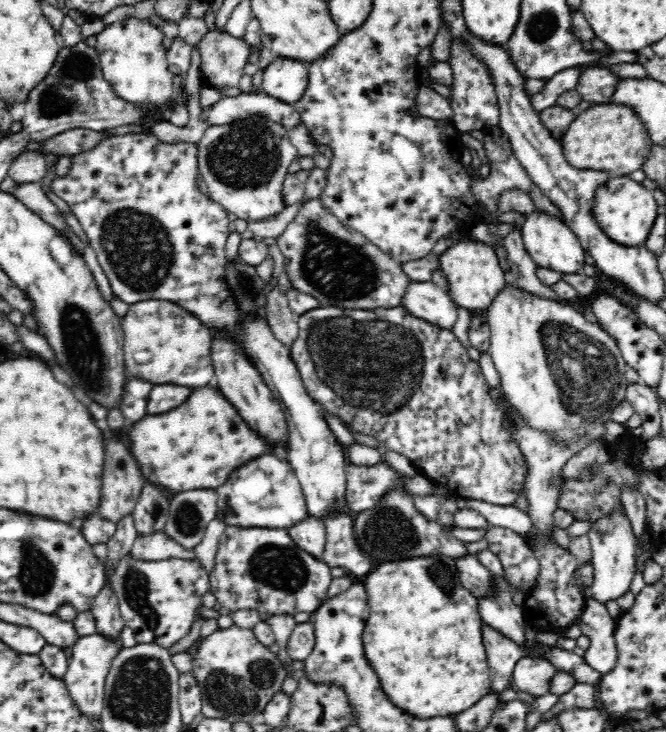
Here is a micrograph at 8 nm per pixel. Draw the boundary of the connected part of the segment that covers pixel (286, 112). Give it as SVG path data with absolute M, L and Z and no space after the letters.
M244 94L235 98L223 97L210 108L202 110L202 117L208 126L223 125L248 116L263 116L276 124L281 124L286 130L298 126L301 114L290 104L273 98L270 94Z

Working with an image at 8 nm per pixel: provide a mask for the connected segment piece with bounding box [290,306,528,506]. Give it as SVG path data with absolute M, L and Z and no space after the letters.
M403 306L395 308L378 308L376 310L364 310L360 308L346 309L340 307L326 307L308 310L299 316L300 333L292 342L291 357L301 372L303 385L307 393L321 405L326 412L337 415L342 422L349 424L349 428L368 436L374 436L379 444L387 450L394 450L404 454L417 472L430 479L435 484L446 488L449 492L459 497L490 502L496 505L508 506L515 504L518 493L523 489L524 476L526 474L526 459L518 447L518 443L510 437L510 431L504 427L504 415L500 407L490 397L490 385L484 379L480 364L468 355L467 349L454 335L452 329L440 328L435 324L416 317Z

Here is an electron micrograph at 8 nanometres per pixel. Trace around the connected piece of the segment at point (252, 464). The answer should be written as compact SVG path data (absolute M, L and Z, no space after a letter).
M271 453L249 460L232 472L228 482L215 489L219 496L217 518L228 526L287 530L309 516L300 481L292 465Z

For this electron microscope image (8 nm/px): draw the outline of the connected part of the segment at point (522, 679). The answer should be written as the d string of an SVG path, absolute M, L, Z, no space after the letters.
M524 656L514 666L514 684L520 691L528 692L532 697L550 694L550 682L558 674L558 669L542 658Z

